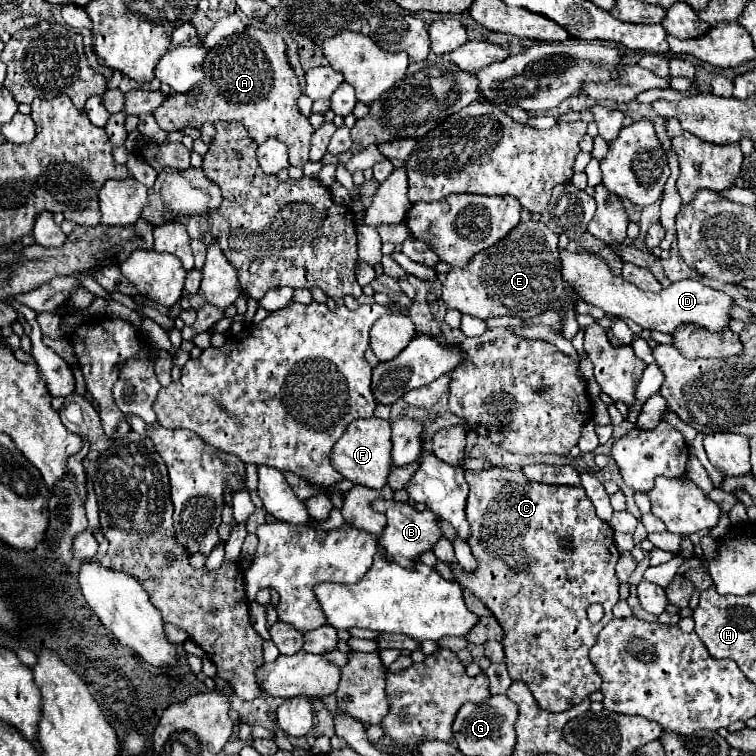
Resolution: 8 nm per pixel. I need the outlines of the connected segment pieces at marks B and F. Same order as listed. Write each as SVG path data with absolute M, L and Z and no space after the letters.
M387 503L387 505L379 505L379 509L383 509L383 513L387 515L387 529L379 537L379 545L387 551L391 559L395 559L399 565L407 569L411 569L419 561L421 553L433 551L435 543L443 537L443 531L437 523L439 517L429 509L417 511L409 503Z
M371 417L371 419L355 419L349 429L341 435L341 439L333 445L331 465L355 485L365 485L371 489L383 489L387 477L393 469L391 461L391 425L389 421Z

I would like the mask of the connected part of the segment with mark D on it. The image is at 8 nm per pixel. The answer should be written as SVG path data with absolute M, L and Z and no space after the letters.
M561 251L561 275L565 281L565 287L573 291L577 301L591 303L599 309L603 309L609 315L621 317L621 319L631 319L643 329L649 331L661 331L661 333L673 333L677 325L681 323L695 323L711 331L725 329L731 321L729 309L731 309L731 299L723 291L715 291L711 287L701 285L699 281L685 279L685 281L675 281L671 287L659 291L659 293L647 293L623 279L621 275L613 275L611 269L607 267L605 259L595 255L595 253L569 253Z

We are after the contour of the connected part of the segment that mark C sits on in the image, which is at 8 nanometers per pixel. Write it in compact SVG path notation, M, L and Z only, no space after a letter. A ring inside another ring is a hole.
M501 467L465 471L465 479L469 483L467 521L471 525L471 541L467 543L479 567L475 573L465 573L459 563L451 565L451 569L457 579L487 605L503 627L505 665L511 679L527 683L535 701L545 711L567 711L601 685L601 677L589 661L589 649L595 645L599 631L613 619L611 607L619 601L619 581L615 577L619 551L613 541L613 529L597 517L593 503L581 487L531 483L521 471ZM561 537L571 537L571 553L559 547ZM591 603L601 603L605 607L605 615L599 623L589 623L587 619L587 607Z

